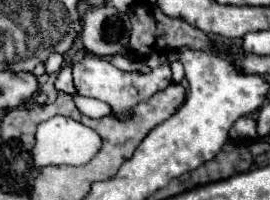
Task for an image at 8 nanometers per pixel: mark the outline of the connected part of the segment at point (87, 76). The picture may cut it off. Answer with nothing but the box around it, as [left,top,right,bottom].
[72,53,172,117]

